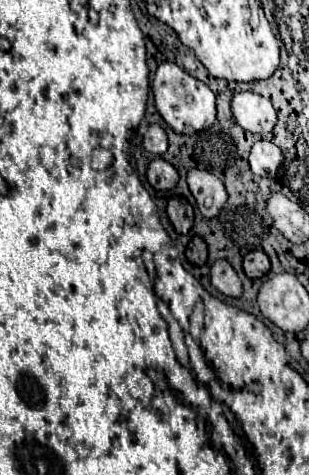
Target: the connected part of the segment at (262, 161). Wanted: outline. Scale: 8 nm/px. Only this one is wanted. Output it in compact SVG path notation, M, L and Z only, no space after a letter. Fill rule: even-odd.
M258 140L258 142L254 142L248 160L250 160L250 168L256 176L268 178L278 172L284 156L282 156L282 150L278 146L274 146L272 142Z

